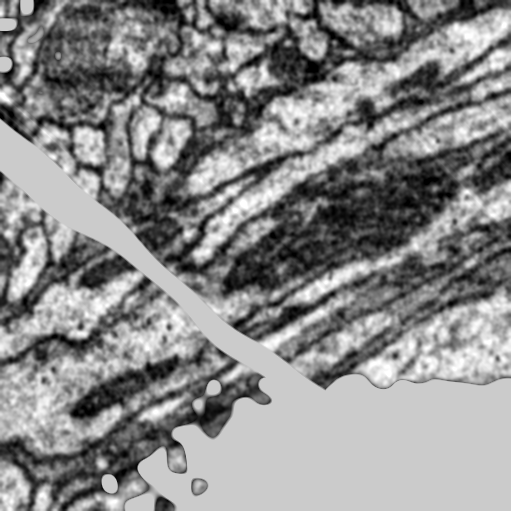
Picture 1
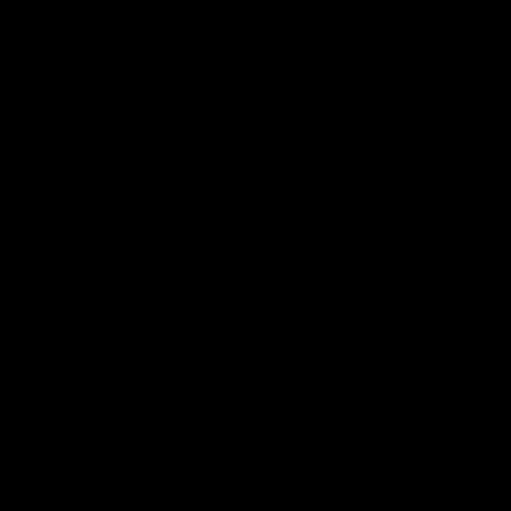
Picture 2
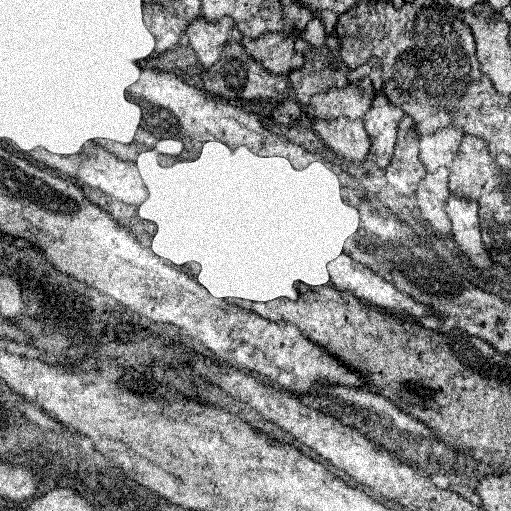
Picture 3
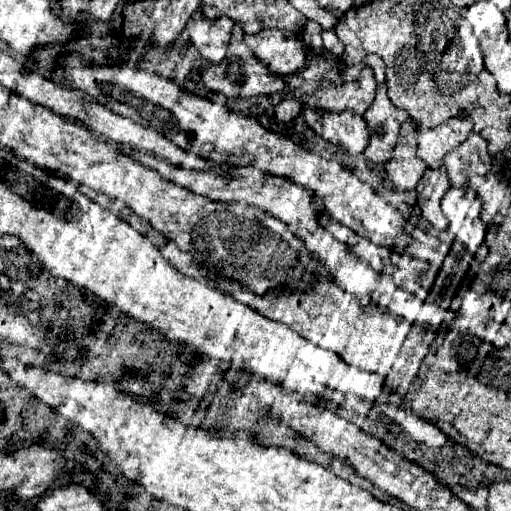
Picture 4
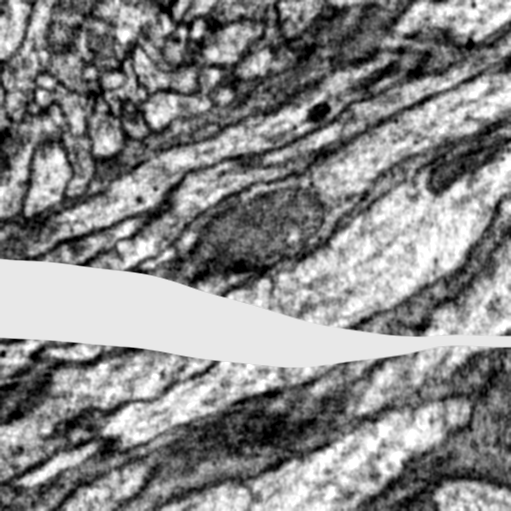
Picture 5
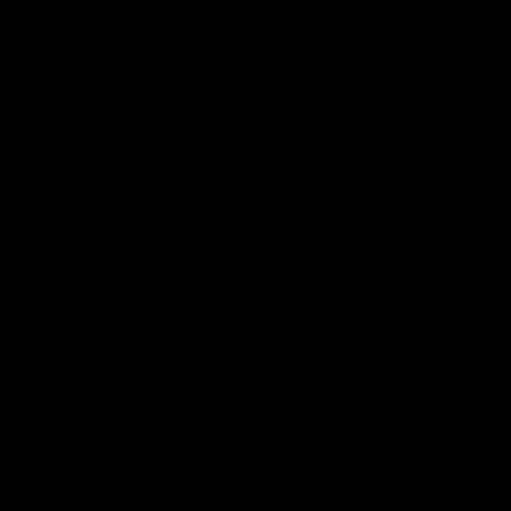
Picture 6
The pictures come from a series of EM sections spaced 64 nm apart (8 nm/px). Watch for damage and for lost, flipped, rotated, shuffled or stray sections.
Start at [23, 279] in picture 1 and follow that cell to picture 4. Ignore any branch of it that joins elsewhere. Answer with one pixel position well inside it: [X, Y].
[460, 206]

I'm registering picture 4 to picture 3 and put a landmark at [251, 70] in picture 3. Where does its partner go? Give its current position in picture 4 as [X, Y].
[251, 70]

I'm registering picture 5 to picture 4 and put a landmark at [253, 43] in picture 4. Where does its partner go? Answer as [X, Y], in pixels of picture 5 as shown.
[258, 30]

